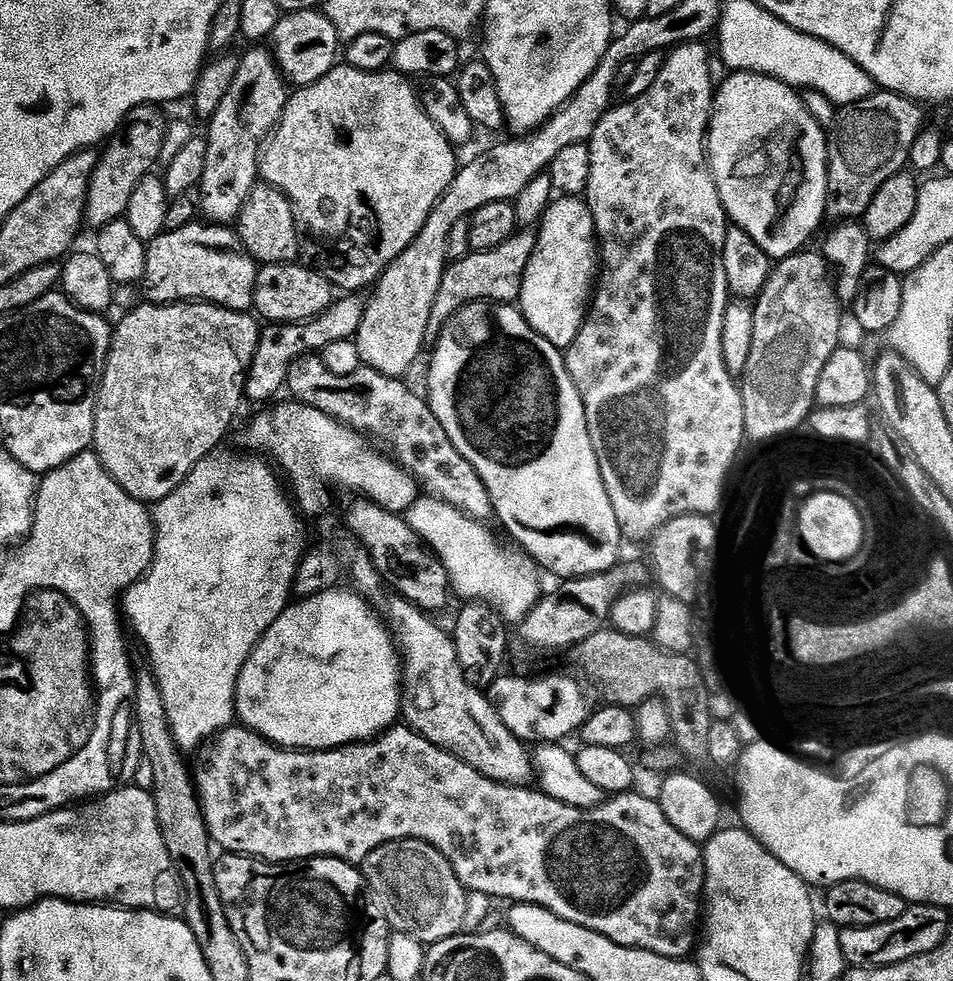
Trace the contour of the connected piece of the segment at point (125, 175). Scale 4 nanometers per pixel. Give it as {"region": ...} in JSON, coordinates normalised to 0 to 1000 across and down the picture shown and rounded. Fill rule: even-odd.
{"region":[[[167,109],[142,110],[135,116],[129,130],[112,144],[107,158],[101,164],[101,172],[92,191],[92,209],[88,215],[91,231],[106,234],[121,224],[133,221],[136,204],[153,180],[161,178],[168,167],[170,145],[174,145],[177,119],[172,119]]]}

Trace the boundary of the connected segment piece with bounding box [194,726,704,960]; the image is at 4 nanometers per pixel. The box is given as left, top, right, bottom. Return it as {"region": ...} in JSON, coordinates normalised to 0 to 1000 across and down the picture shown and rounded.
{"region":[[[240,740],[235,743],[234,746],[230,747],[221,755],[220,761],[222,764],[218,767],[218,772],[214,775],[214,780],[210,783],[210,789],[205,792],[204,799],[208,804],[208,812],[210,821],[214,826],[214,837],[218,840],[218,850],[222,853],[224,857],[228,861],[231,860],[236,865],[234,866],[239,871],[247,871],[250,873],[262,873],[270,877],[279,877],[282,879],[310,879],[313,877],[328,877],[332,873],[348,873],[353,877],[361,877],[364,881],[373,881],[375,883],[381,882],[382,876],[386,874],[392,866],[397,866],[397,862],[402,860],[408,860],[414,856],[446,856],[451,862],[455,862],[461,869],[472,879],[472,883],[476,885],[476,891],[481,893],[484,899],[486,899],[488,905],[494,909],[505,909],[506,911],[519,915],[522,917],[533,917],[532,919],[540,919],[542,922],[559,922],[560,924],[569,924],[573,928],[577,928],[581,932],[586,932],[586,936],[590,936],[594,940],[602,940],[607,944],[611,944],[615,948],[623,948],[627,952],[632,952],[636,956],[640,956],[646,962],[652,962],[658,966],[673,966],[679,970],[685,970],[692,975],[702,975],[705,979],[712,979],[721,976],[722,969],[729,967],[732,962],[732,943],[737,938],[737,914],[739,911],[739,871],[736,861],[731,857],[720,854],[720,850],[715,848],[701,837],[699,830],[694,826],[692,819],[687,814],[684,815],[680,811],[663,811],[664,809],[646,809],[641,813],[635,814],[633,819],[626,821],[625,824],[604,824],[601,821],[594,821],[590,817],[582,815],[568,805],[561,805],[557,807],[557,802],[554,801],[542,801],[540,799],[525,799],[520,795],[510,793],[506,789],[502,789],[502,785],[497,785],[489,777],[485,777],[480,771],[474,770],[472,767],[465,767],[460,760],[455,760],[455,756],[451,756],[447,752],[443,752],[433,746],[431,742],[427,740],[412,740],[407,743],[406,746],[400,746],[398,750],[381,755],[377,758],[362,758],[359,762],[345,762],[339,767],[324,767],[322,765],[299,765],[291,762],[289,758],[281,757],[276,750],[273,750],[269,746],[261,745],[260,742],[255,740]]]}

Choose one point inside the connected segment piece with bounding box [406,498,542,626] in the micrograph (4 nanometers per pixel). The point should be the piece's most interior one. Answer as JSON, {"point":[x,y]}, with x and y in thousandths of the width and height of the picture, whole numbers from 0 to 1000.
{"point":[507,583]}

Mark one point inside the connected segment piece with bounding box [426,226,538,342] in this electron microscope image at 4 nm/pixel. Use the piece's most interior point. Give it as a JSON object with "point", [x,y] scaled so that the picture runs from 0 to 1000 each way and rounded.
{"point":[520,281]}

